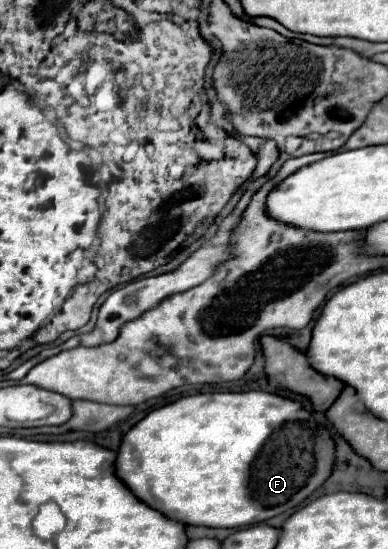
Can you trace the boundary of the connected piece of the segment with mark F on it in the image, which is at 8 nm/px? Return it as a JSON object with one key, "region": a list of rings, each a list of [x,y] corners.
{"region":[[[211,392],[179,398],[149,412],[123,438],[115,476],[147,506],[187,526],[241,528],[265,522],[303,502],[331,474],[335,444],[299,402],[269,392]]]}

